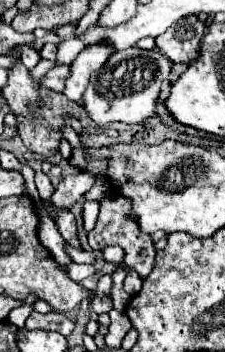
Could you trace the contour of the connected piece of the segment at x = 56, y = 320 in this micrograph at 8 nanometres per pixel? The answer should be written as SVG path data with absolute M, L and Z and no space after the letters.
M32 312L26 320L26 328L44 328L44 330L56 330L60 332L62 336L68 336L72 330L74 330L74 322L68 320L64 314L58 314L58 312L48 312L48 314L38 314L38 312Z

